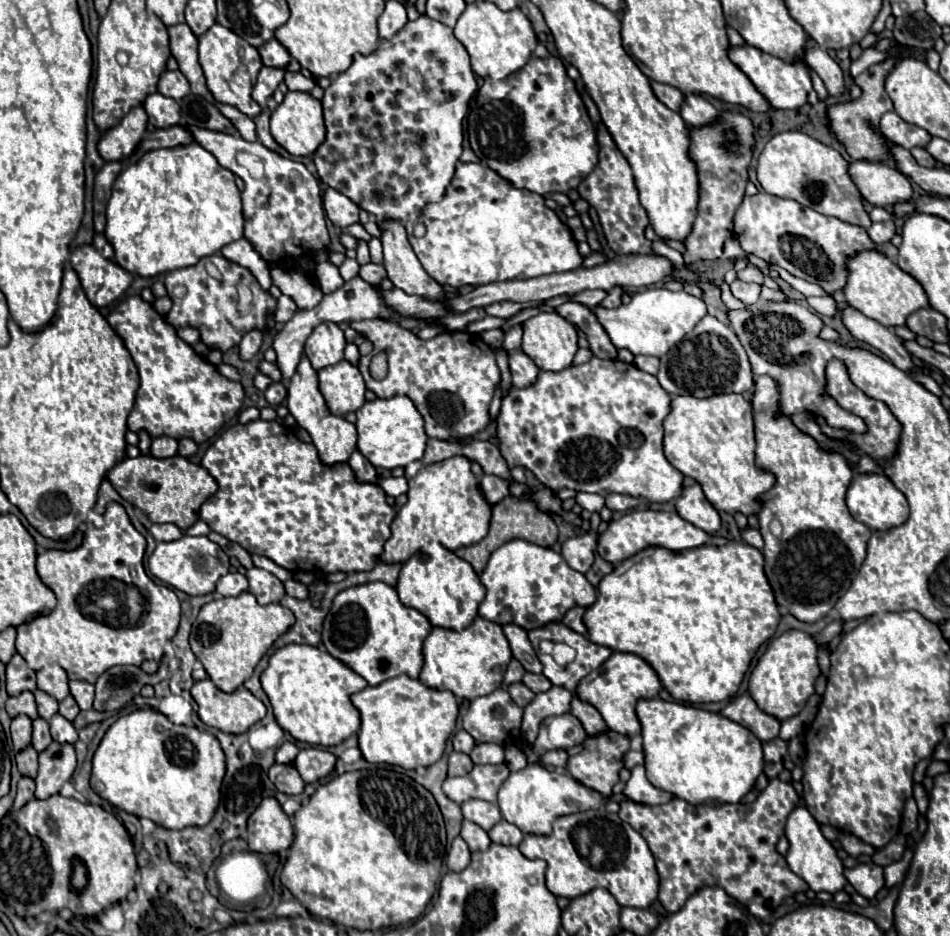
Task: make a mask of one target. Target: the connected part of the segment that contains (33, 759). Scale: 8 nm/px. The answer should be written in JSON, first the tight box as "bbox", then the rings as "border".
{"bbox":[16,746,38,778],"border":[[[32,746],[24,748],[24,752],[16,754],[16,764],[18,764],[20,774],[34,778],[36,770],[38,770],[38,752]]]}

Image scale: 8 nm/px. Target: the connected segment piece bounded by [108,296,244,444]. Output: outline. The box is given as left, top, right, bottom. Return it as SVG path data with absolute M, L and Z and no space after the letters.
M128 296L110 312L108 322L124 340L140 374L136 402L128 416L128 430L144 430L150 438L190 438L196 444L202 444L240 414L244 404L242 384L222 376L214 364L188 346L152 302L146 302L140 296Z

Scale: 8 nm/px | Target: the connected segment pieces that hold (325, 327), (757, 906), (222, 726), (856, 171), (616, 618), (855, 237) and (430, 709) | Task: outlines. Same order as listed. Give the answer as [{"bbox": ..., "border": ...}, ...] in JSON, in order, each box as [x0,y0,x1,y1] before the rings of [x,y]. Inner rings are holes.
[{"bbox":[304,322,346,370],"border":[[[324,322],[314,328],[310,338],[306,340],[304,352],[310,358],[312,366],[320,370],[324,366],[340,362],[344,358],[344,346],[346,346],[346,338],[342,328],[338,324]]]},{"bbox":[618,778,808,920],"border":[[[774,778],[752,804],[688,804],[680,798],[662,806],[620,802],[618,816],[646,838],[660,876],[658,900],[668,912],[680,910],[696,888],[720,886],[764,920],[786,896],[808,890],[808,884],[776,852],[776,842],[796,804],[798,794],[792,784]]]},{"bbox":[192,678,266,734],"border":[[[210,678],[206,680],[198,680],[192,686],[192,698],[198,702],[198,716],[204,724],[214,726],[222,732],[228,734],[242,734],[246,732],[252,724],[256,724],[258,720],[262,720],[266,716],[266,706],[244,686],[240,686],[238,690],[226,694],[220,688],[214,686],[214,682]]]},{"bbox":[850,162,912,206],"border":[[[852,162],[850,176],[856,182],[858,190],[862,192],[864,200],[876,206],[894,206],[898,202],[912,200],[912,184],[910,180],[896,168],[876,162]]]},{"bbox":[584,542,780,704],"border":[[[728,542],[724,546],[698,546],[698,548],[690,548],[690,550],[680,550],[680,552],[672,552],[668,548],[660,548],[660,546],[650,546],[644,548],[642,552],[634,554],[632,558],[624,560],[618,568],[614,568],[608,576],[602,578],[602,582],[598,584],[598,600],[586,608],[584,614],[584,624],[588,628],[588,638],[596,644],[608,646],[612,650],[618,652],[632,652],[638,654],[640,658],[644,658],[660,676],[662,684],[666,686],[666,690],[680,702],[688,702],[688,704],[702,704],[702,702],[720,702],[726,698],[732,698],[736,694],[756,654],[756,650],[760,648],[760,644],[764,644],[766,640],[770,640],[776,632],[776,626],[780,622],[780,612],[776,608],[776,598],[772,596],[772,586],[768,584],[768,578],[764,576],[764,556],[758,548],[746,544],[746,542]]]},{"bbox":[734,192,880,296],"border":[[[766,192],[744,198],[734,216],[734,238],[738,238],[746,254],[754,254],[768,264],[788,270],[796,278],[818,284],[830,296],[844,290],[844,284],[848,282],[848,260],[852,260],[856,252],[880,252],[878,244],[872,244],[872,238],[864,228],[818,214],[796,200],[778,198]],[[816,246],[820,246],[822,256],[816,256]]]},{"bbox":[350,676,458,768],"border":[[[396,676],[378,686],[366,686],[350,696],[360,712],[362,726],[358,730],[360,750],[368,762],[386,762],[402,768],[430,766],[444,754],[446,740],[458,718],[458,700],[448,690],[428,688],[410,676]]]}]

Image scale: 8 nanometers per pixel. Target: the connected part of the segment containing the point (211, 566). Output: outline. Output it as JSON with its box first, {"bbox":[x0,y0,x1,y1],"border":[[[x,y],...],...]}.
{"bbox":[148,534,230,596],"border":[[[184,534],[180,540],[160,542],[152,552],[152,556],[148,558],[148,568],[158,580],[190,596],[212,594],[218,578],[228,574],[228,566],[230,566],[228,556],[218,544],[214,544],[206,536],[188,536],[188,534]]]}

